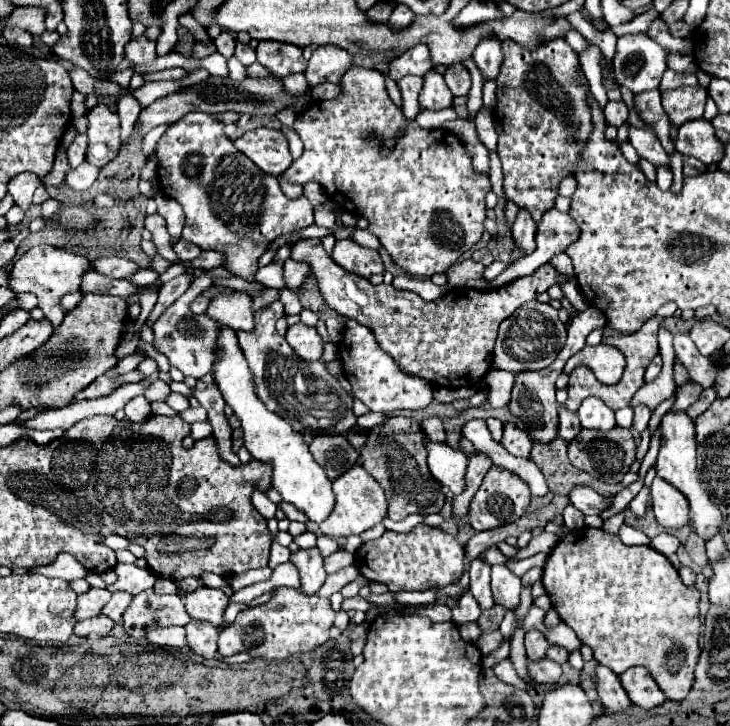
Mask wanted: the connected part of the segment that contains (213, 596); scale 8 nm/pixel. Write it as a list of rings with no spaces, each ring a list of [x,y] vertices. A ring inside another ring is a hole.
[[[197,588],[193,592],[183,592],[179,590],[177,596],[183,600],[187,612],[191,618],[197,620],[207,620],[213,626],[221,626],[223,624],[223,612],[229,604],[229,598],[223,590],[219,588]]]

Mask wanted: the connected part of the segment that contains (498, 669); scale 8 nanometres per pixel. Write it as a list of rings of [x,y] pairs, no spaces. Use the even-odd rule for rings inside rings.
[[[509,658],[497,662],[497,664],[493,666],[493,672],[495,672],[495,676],[501,678],[503,682],[513,684],[513,686],[517,686],[517,688],[521,688],[521,690],[527,690],[527,684],[517,676],[517,672],[515,672],[515,668],[513,668],[513,664],[511,664]]]

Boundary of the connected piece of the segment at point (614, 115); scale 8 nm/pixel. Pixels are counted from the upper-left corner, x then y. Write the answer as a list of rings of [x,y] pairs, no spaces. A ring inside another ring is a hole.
[[[607,102],[607,106],[605,106],[605,120],[607,120],[607,124],[611,124],[611,126],[621,126],[625,120],[627,120],[627,106],[625,106],[625,102]]]

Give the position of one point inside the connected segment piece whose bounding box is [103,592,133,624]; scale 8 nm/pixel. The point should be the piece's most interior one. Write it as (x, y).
(120, 601)

